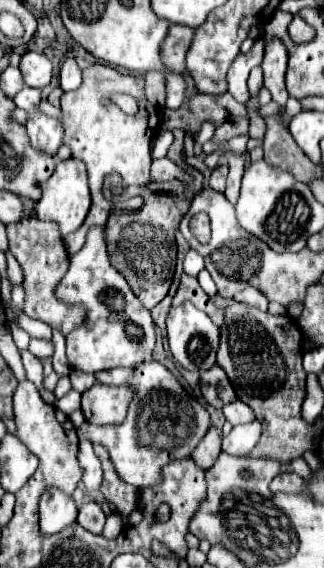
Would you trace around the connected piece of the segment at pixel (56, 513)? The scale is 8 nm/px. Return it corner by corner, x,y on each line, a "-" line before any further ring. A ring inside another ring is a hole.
49,489
41,497
39,519
41,533
49,537
63,531
77,519
77,507
69,495
61,493
59,489

